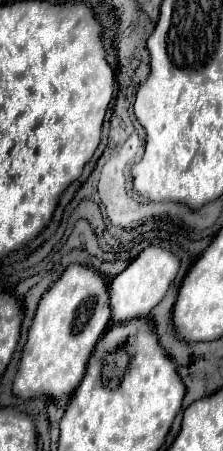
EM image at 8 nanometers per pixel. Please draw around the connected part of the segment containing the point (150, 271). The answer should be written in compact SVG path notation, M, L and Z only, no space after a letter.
M146 247L116 279L110 283L110 309L114 323L126 323L130 319L148 317L150 311L164 299L170 283L174 281L180 267L180 259L162 249L162 247Z

